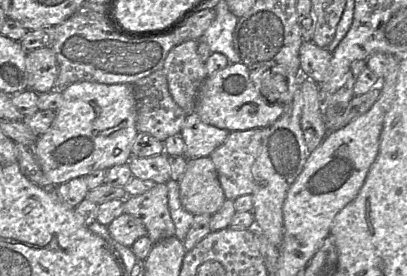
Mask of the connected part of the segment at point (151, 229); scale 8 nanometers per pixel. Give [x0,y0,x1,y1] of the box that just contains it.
[124,183,175,244]

